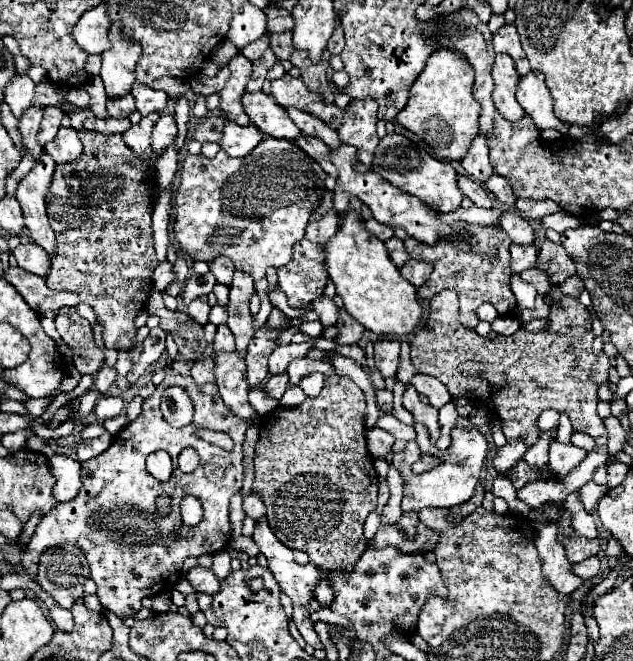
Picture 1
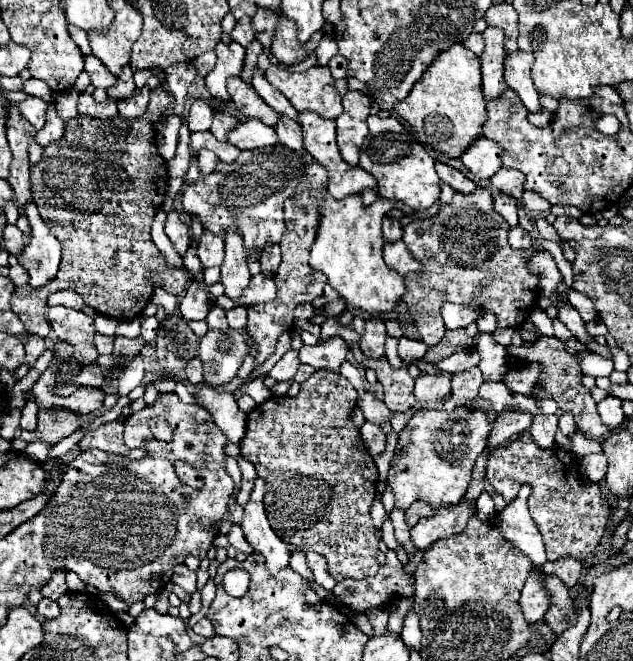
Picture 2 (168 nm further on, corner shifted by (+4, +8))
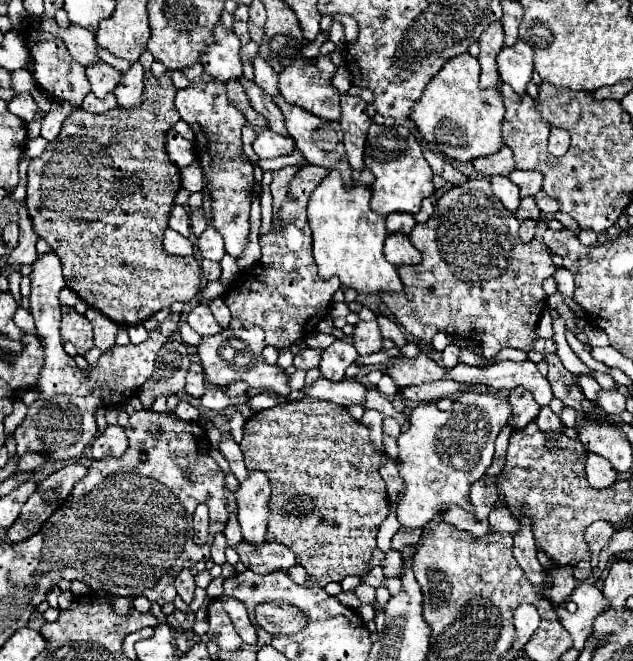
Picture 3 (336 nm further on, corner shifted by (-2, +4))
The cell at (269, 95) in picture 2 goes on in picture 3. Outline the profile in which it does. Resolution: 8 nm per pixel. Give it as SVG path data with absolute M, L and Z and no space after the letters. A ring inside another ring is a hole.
M255 57L253 59L253 73L255 73L255 77L253 77L253 81L261 87L261 89L265 89L271 97L275 97L277 93L279 93L279 89L277 89L277 73L271 69L271 65L263 59L263 57Z

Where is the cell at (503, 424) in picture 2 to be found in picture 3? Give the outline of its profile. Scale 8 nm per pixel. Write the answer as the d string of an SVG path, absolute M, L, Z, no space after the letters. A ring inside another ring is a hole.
M518 386L511 389L509 401L513 405L513 413L509 417L509 425L515 429L525 429L525 425L529 421L533 421L539 413L539 405L533 399L533 395L525 389L525 387Z

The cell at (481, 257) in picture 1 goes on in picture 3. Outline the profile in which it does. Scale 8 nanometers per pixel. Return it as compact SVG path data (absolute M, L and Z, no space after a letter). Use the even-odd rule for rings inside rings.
M469 179L467 183L445 191L437 199L429 221L415 225L409 237L423 257L421 263L397 269L403 281L401 293L379 293L381 301L389 307L403 329L425 343L431 343L433 335L439 331L451 337L473 337L471 341L481 343L483 357L487 359L493 359L503 347L521 351L533 349L533 341L537 339L535 325L547 305L547 295L541 285L555 273L555 265L551 263L551 253L541 241L533 239L521 243L519 221L501 205L501 201L497 201L497 197L493 197L489 179Z

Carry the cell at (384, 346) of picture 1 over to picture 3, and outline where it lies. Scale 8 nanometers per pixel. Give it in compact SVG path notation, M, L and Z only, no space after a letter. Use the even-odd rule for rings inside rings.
M357 321L353 331L353 345L359 355L377 353L383 349L383 337L377 321Z

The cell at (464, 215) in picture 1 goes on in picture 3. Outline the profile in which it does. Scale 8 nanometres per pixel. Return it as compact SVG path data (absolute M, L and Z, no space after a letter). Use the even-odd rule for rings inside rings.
M329 171L329 175L311 193L307 219L313 231L313 257L323 279L339 277L343 287L351 287L359 293L403 289L397 269L383 255L388 235L386 217L371 211L367 185L353 181L353 189L345 189L341 183L341 173Z

